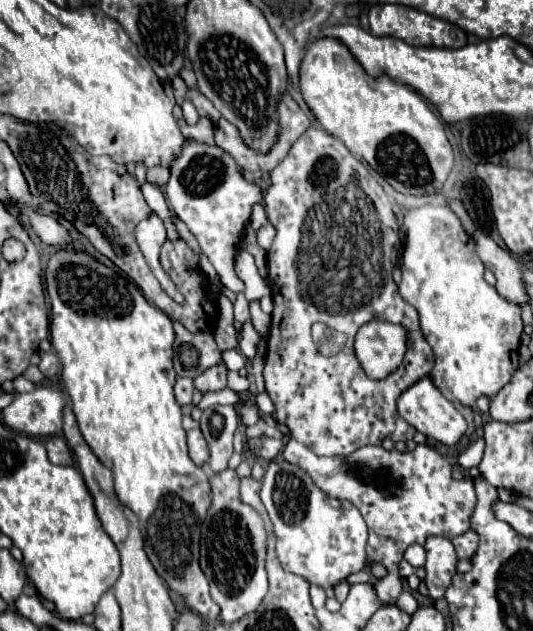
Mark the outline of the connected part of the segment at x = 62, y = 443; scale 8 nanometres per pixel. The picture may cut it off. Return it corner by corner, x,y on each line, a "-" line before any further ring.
54,436
54,438
48,438
46,442
46,450
48,450
48,458
52,464
62,464
62,466
74,466
74,456
72,456
72,450
66,442
66,438
62,440
60,436

